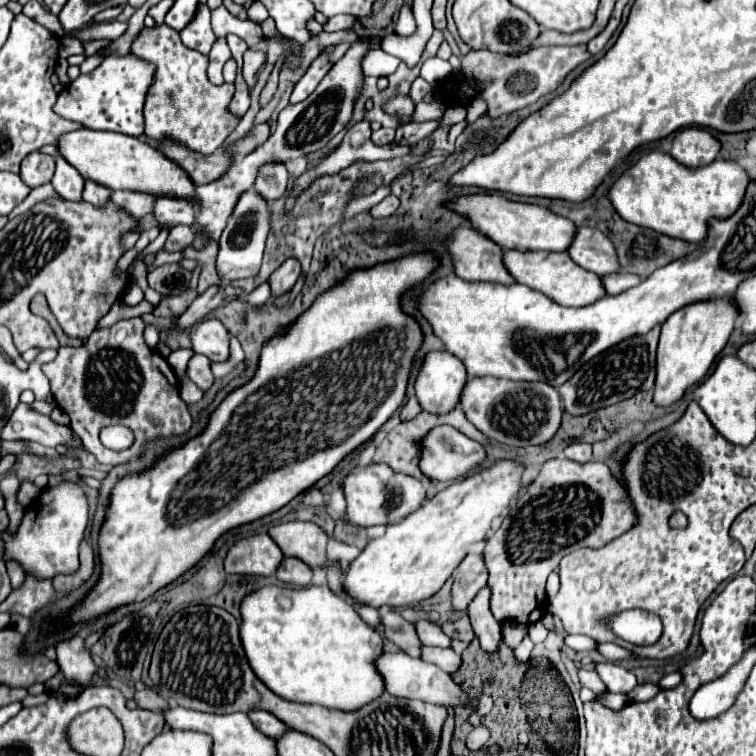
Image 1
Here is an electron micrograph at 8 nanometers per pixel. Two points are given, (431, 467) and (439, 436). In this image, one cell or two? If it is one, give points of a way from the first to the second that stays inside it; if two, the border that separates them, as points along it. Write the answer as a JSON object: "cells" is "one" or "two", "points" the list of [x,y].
{"cells":"one","points":[[439,452]]}

